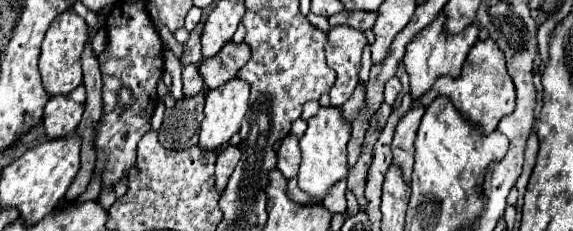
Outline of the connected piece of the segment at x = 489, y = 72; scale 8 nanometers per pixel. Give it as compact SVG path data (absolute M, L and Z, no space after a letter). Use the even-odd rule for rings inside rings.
M488 37L486 41L476 41L472 45L472 51L468 53L462 73L460 77L452 79L452 77L440 77L436 81L436 87L432 87L432 95L426 95L424 99L420 99L424 105L428 105L434 97L438 95L446 95L454 101L456 109L470 119L472 123L480 125L484 129L484 133L490 133L496 129L496 123L508 115L514 109L514 83L506 71L506 63L504 63L504 55L498 49L498 45Z

